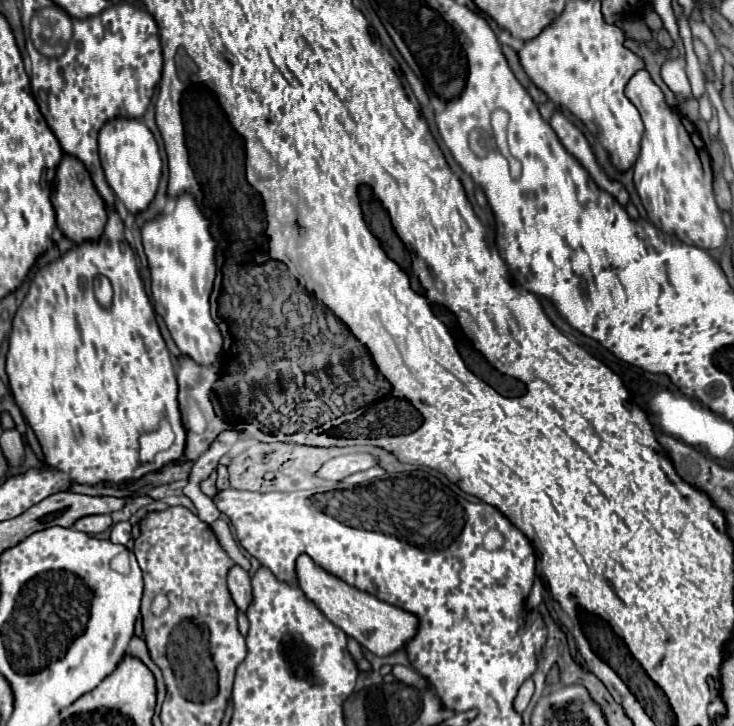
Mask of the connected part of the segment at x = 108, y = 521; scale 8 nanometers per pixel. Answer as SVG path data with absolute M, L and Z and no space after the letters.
M96 514L96 516L84 516L84 518L80 518L72 528L80 530L80 532L86 532L90 536L96 536L96 534L104 532L110 526L112 526L112 518L108 514Z

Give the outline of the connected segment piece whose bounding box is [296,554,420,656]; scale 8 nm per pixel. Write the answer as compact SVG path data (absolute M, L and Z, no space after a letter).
M306 554L296 560L296 572L306 598L310 598L332 624L342 628L350 638L354 638L360 646L366 646L366 650L374 652L376 656L390 656L392 652L402 650L418 634L420 620L416 614L382 602L354 586L348 586L340 578L318 568Z

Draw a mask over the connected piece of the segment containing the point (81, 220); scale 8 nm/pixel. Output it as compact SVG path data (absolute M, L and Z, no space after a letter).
M64 154L60 166L56 168L56 180L58 180L58 184L52 190L52 206L56 210L56 220L58 220L60 232L66 238L70 238L74 244L98 240L104 232L104 224L108 220L108 214L106 214L104 200L96 192L84 164L78 158Z

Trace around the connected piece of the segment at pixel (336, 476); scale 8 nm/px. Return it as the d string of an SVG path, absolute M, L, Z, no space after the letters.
M346 454L346 456L338 456L328 460L318 476L324 480L332 480L332 482L340 482L350 474L356 474L360 470L368 470L372 466L378 464L378 458L372 454Z

